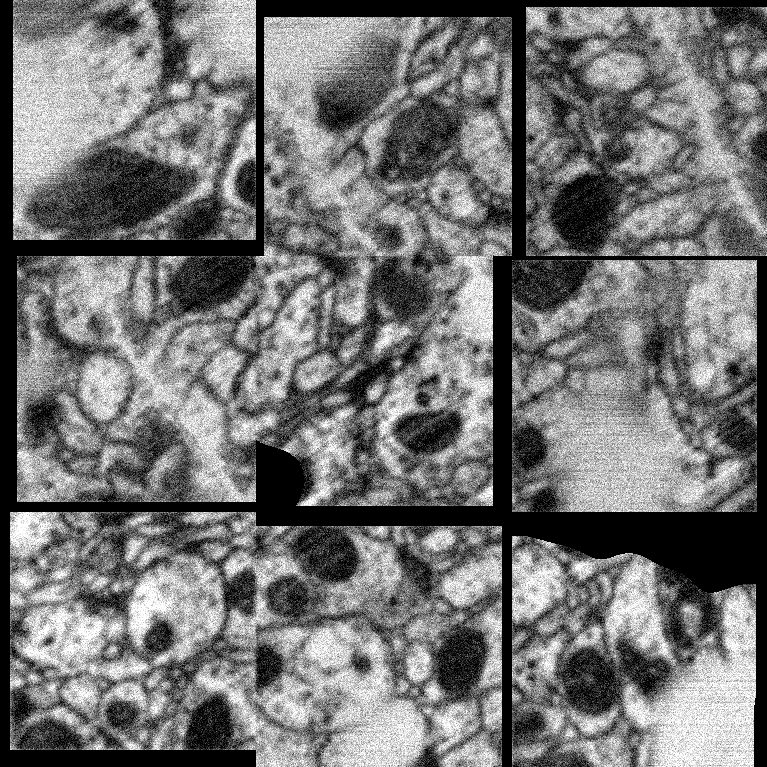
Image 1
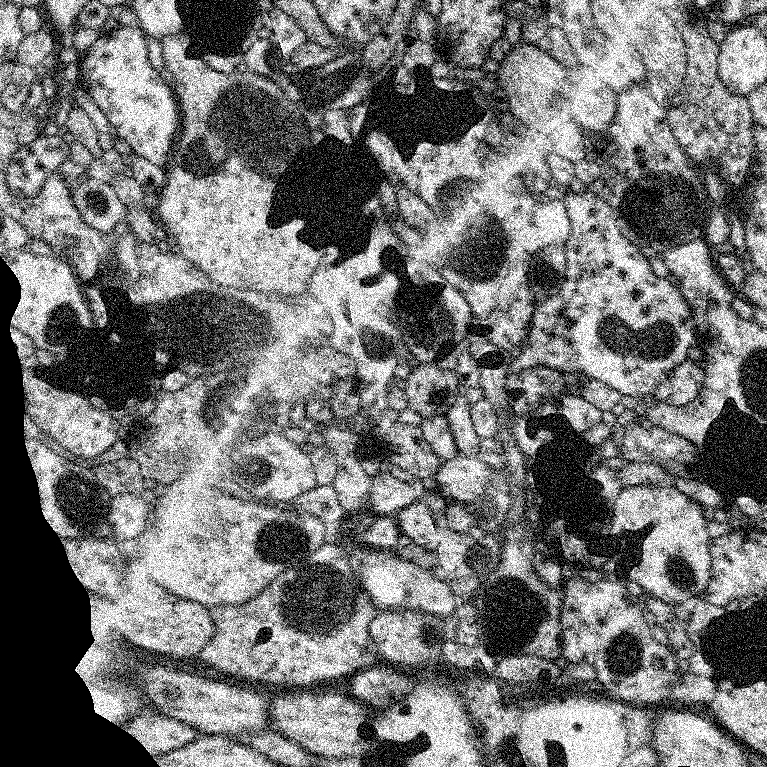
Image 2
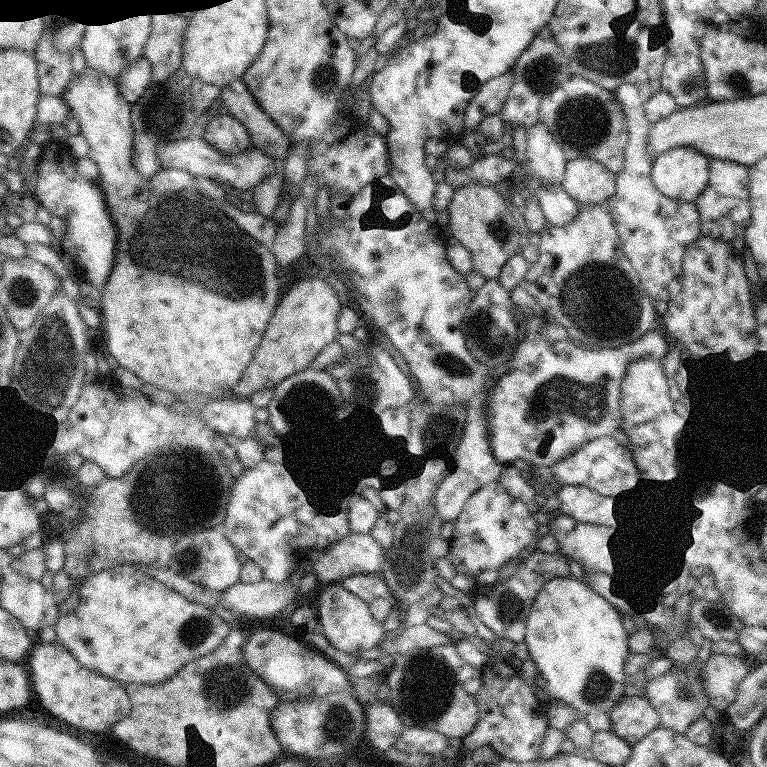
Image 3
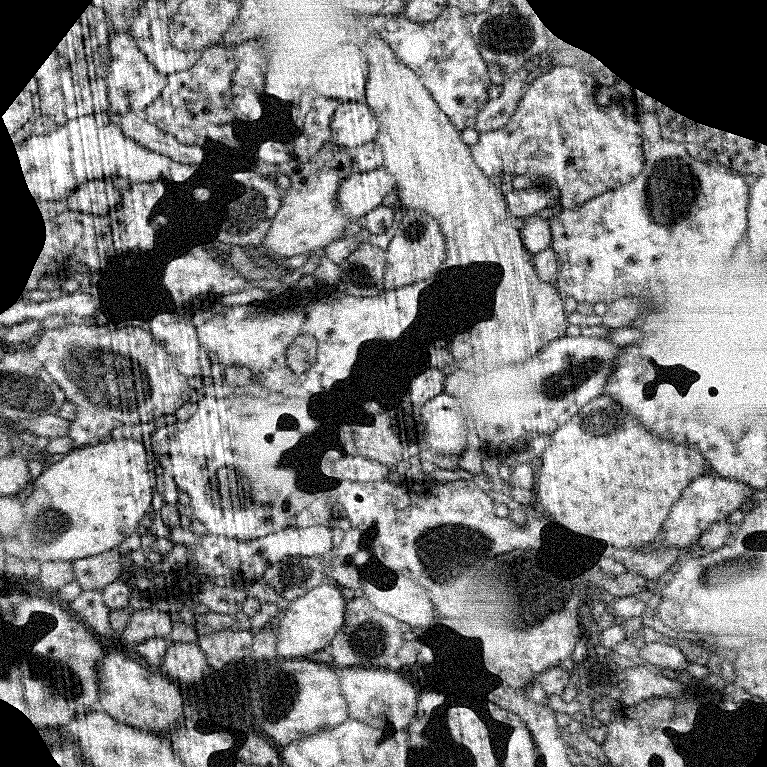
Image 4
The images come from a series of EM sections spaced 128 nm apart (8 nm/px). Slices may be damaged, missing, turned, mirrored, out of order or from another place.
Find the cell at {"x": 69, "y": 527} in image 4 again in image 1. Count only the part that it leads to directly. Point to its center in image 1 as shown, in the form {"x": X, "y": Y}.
{"x": 178, "y": 609}

